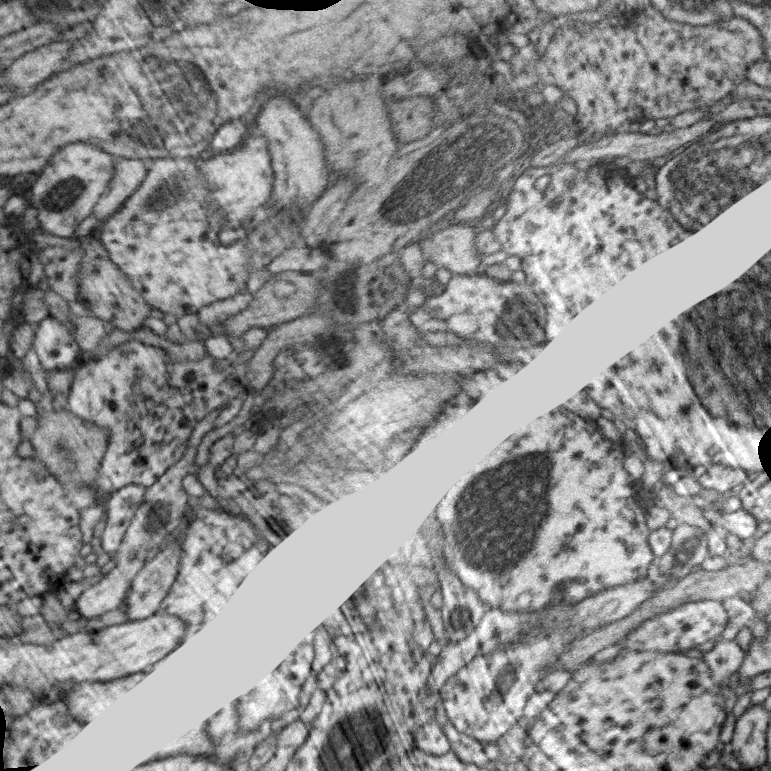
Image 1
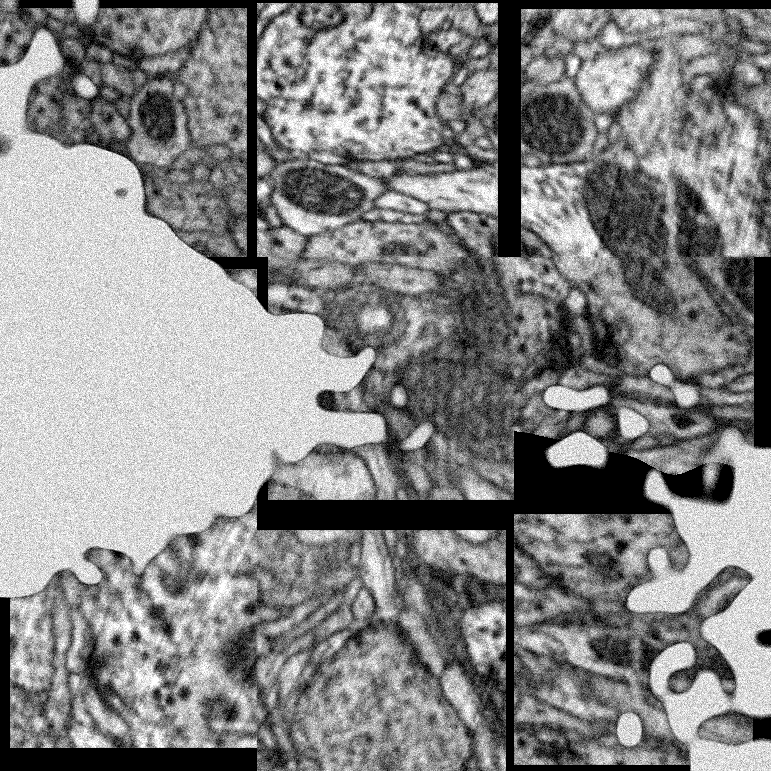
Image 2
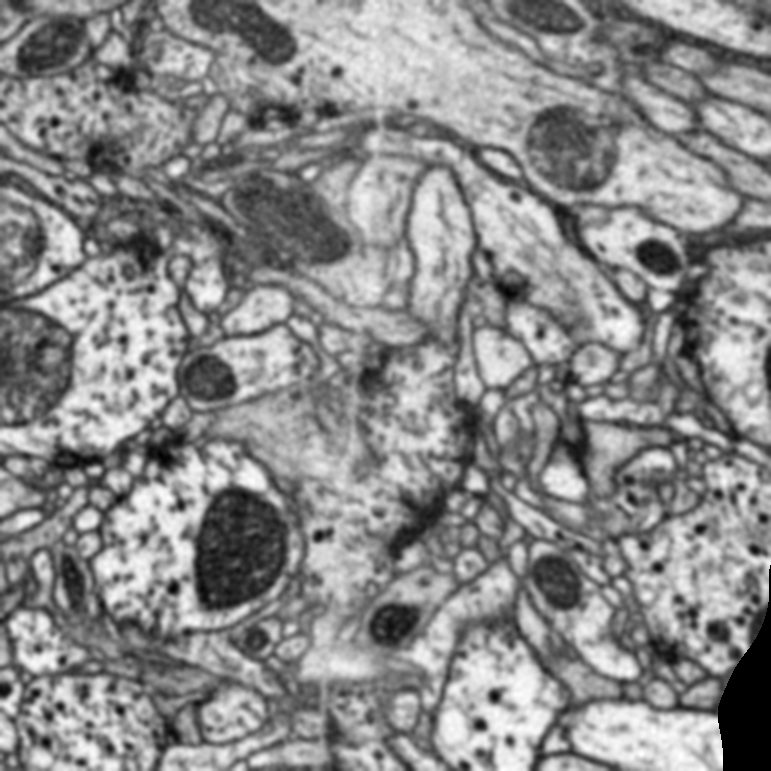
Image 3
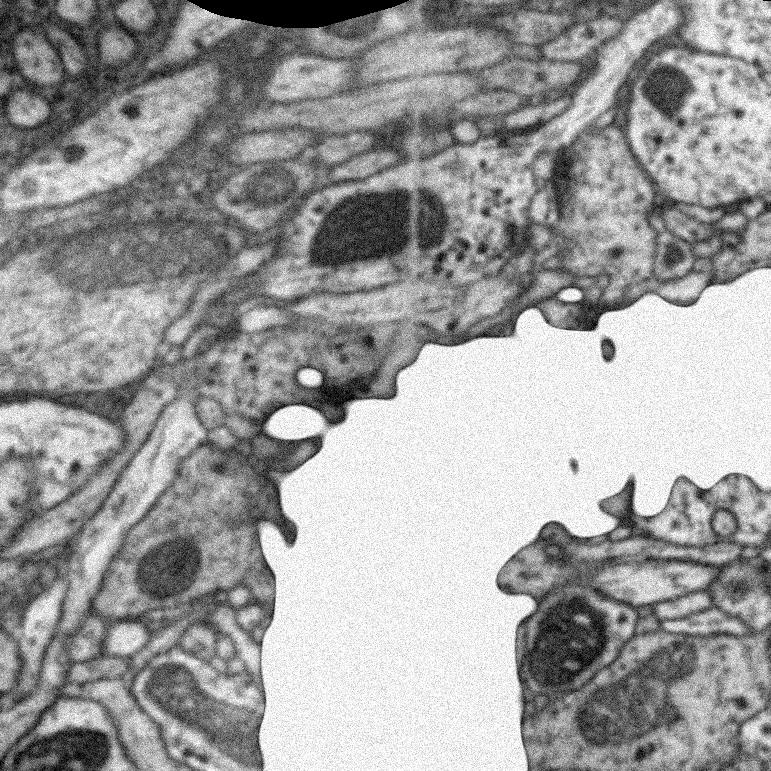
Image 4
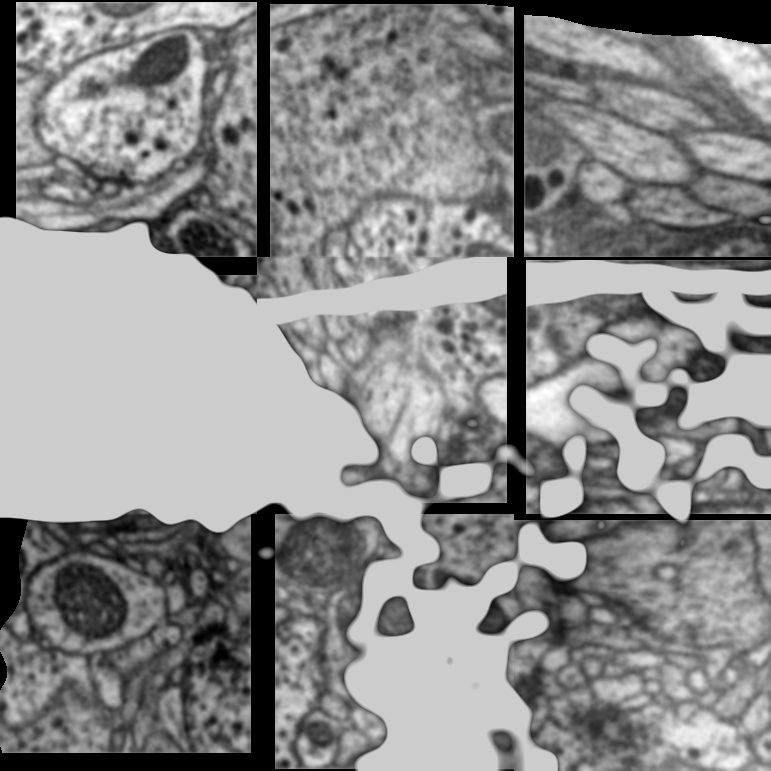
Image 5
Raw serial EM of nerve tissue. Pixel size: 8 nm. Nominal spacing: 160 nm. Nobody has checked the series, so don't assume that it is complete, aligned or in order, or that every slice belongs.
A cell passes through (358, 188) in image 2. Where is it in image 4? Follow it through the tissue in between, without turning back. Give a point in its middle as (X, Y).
(740, 592)

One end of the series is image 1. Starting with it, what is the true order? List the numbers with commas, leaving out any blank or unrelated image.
1, 3, 5, 2, 4

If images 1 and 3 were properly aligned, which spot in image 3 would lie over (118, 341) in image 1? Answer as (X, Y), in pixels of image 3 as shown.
(607, 396)

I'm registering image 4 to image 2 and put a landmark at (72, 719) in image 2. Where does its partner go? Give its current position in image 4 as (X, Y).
(527, 300)

